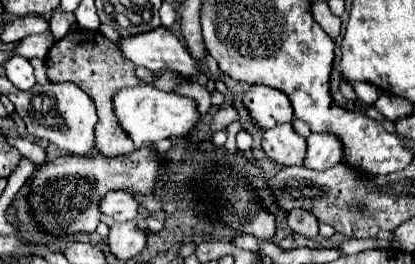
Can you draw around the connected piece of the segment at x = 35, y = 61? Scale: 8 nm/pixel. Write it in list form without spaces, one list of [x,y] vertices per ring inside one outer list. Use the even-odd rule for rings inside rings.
[[[31,58],[29,62],[31,62],[31,66],[33,66],[37,84],[47,84],[47,82],[49,82],[49,78],[47,78],[47,74],[45,74],[45,62],[43,62],[43,60],[39,60],[39,58]]]

